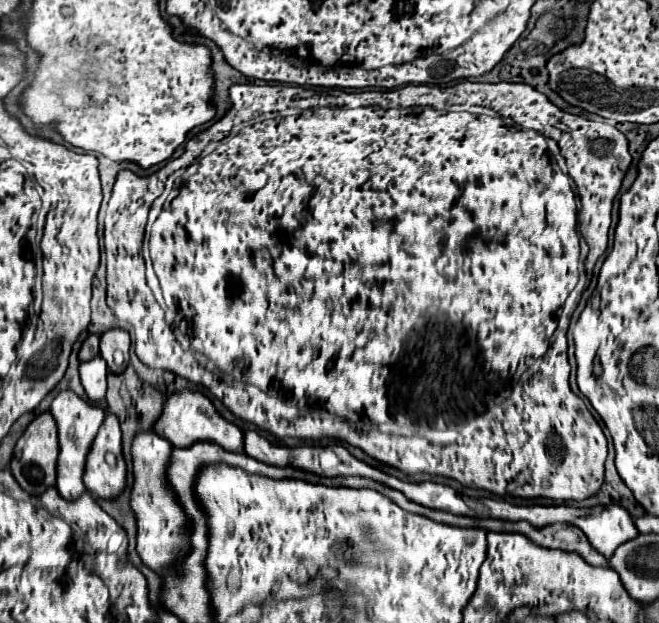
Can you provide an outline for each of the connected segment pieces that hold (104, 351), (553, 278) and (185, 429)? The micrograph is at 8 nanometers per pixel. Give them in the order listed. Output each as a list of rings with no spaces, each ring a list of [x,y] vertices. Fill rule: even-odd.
[[[108,330],[100,336],[100,356],[112,372],[124,372],[130,362],[130,334],[126,330]]]
[[[464,79],[456,84],[448,86],[432,86],[428,84],[408,84],[405,86],[408,86],[408,88],[402,86],[400,87],[400,90],[378,92],[378,102],[376,102],[376,104],[388,106],[388,110],[382,108],[382,106],[372,106],[372,100],[368,100],[368,98],[372,98],[370,92],[366,92],[366,94],[354,94],[354,92],[330,90],[330,102],[332,102],[332,106],[362,106],[362,108],[352,108],[352,110],[350,110],[350,108],[332,108],[332,106],[324,106],[324,108],[314,108],[314,110],[300,110],[300,112],[290,114],[290,116],[280,116],[280,114],[278,114],[278,116],[270,116],[270,118],[264,118],[264,120],[258,118],[256,122],[246,122],[246,120],[252,120],[252,118],[256,118],[256,116],[260,116],[260,114],[264,114],[264,112],[284,110],[284,108],[290,108],[290,106],[304,108],[304,88],[302,88],[302,86],[268,86],[268,84],[264,84],[264,86],[254,86],[254,84],[234,84],[234,86],[230,86],[230,90],[228,90],[228,96],[230,96],[230,102],[232,102],[230,110],[228,110],[218,122],[214,122],[208,130],[204,130],[204,132],[200,132],[200,134],[196,134],[196,136],[188,140],[185,143],[185,151],[180,157],[170,159],[164,166],[162,166],[162,168],[158,168],[156,172],[152,172],[152,174],[148,174],[148,176],[138,176],[138,174],[134,174],[132,170],[126,170],[126,168],[118,172],[116,182],[114,182],[114,190],[112,190],[112,198],[110,198],[110,202],[108,202],[106,218],[104,218],[104,248],[106,248],[106,268],[108,268],[108,270],[106,270],[106,280],[108,280],[108,306],[110,306],[110,310],[114,312],[114,316],[116,316],[118,320],[126,320],[128,324],[132,324],[132,328],[134,328],[134,348],[136,348],[136,354],[138,354],[138,358],[140,358],[142,364],[146,364],[148,368],[174,372],[174,374],[178,374],[178,376],[182,376],[182,378],[186,378],[186,380],[190,380],[190,382],[196,382],[196,384],[206,386],[206,388],[208,388],[216,398],[220,398],[220,400],[224,402],[224,406],[226,406],[228,410],[232,410],[238,418],[248,420],[248,422],[256,424],[258,428],[262,428],[262,430],[266,430],[266,432],[270,432],[270,434],[274,434],[274,436],[278,436],[278,438],[308,438],[308,440],[338,438],[338,440],[348,442],[350,446],[356,446],[356,448],[364,450],[368,456],[372,456],[372,458],[376,458],[376,460],[380,460],[380,462],[384,462],[384,464],[388,464],[388,466],[394,466],[394,468],[402,470],[404,474],[418,474],[418,472],[440,474],[440,476],[446,476],[446,478],[454,478],[454,480],[462,482],[464,486],[490,490],[490,492],[500,494],[500,496],[510,494],[510,496],[522,496],[522,498],[538,498],[538,496],[544,496],[544,498],[552,498],[552,500],[586,500],[586,498],[594,496],[594,494],[600,490],[602,482],[604,482],[604,460],[606,460],[606,454],[608,454],[608,448],[606,448],[606,436],[604,436],[600,424],[596,422],[596,418],[594,418],[594,416],[590,414],[590,410],[586,408],[584,400],[578,398],[578,396],[570,390],[570,382],[568,382],[568,376],[570,376],[570,364],[568,364],[568,356],[566,356],[566,342],[564,342],[564,344],[558,344],[558,342],[554,340],[552,346],[550,346],[550,338],[552,338],[556,326],[558,326],[558,322],[556,322],[556,314],[558,314],[558,310],[562,308],[566,296],[568,296],[568,294],[572,292],[572,288],[578,284],[579,276],[585,276],[586,286],[588,283],[586,275],[590,276],[592,274],[596,260],[606,252],[606,246],[608,246],[608,228],[610,228],[610,222],[612,222],[612,216],[610,216],[610,214],[612,214],[614,196],[620,192],[620,184],[622,184],[624,174],[626,174],[626,170],[628,170],[628,166],[630,166],[630,162],[632,162],[632,156],[630,156],[630,152],[628,152],[628,138],[626,138],[618,128],[610,126],[610,124],[604,124],[604,122],[592,122],[592,120],[582,118],[581,115],[575,115],[561,110],[550,102],[544,94],[540,94],[538,90],[534,90],[534,88],[528,86],[528,84],[514,84],[514,82],[498,82],[498,84],[478,83]],[[410,86],[422,86],[422,90],[428,90],[430,106],[412,106],[412,110],[392,110],[392,108],[404,108],[404,90],[412,90]],[[240,122],[246,122],[246,124],[244,124],[238,132],[228,134],[228,132],[232,130],[232,126],[236,126],[236,124],[240,124]],[[546,139],[554,141],[556,145],[546,144]],[[210,140],[220,140],[220,142],[216,144],[216,148],[214,148],[210,154],[206,154],[206,156],[198,156],[200,150],[204,150],[204,146],[206,146]],[[178,180],[182,180],[182,182],[202,182],[202,196],[196,196],[196,194],[192,194],[192,196],[178,196],[178,194],[176,194],[176,196],[174,196],[172,192],[174,192]],[[160,306],[168,306],[168,308],[176,314],[176,326],[178,326],[182,332],[184,332],[184,328],[186,328],[186,332],[184,332],[184,334],[186,334],[186,340],[188,340],[186,348],[182,348],[182,344],[176,340],[172,328],[164,322],[164,310],[162,310]]]
[[[182,390],[172,394],[166,404],[164,404],[164,412],[158,418],[158,422],[154,424],[154,432],[166,440],[170,440],[176,448],[184,448],[184,446],[192,446],[192,442],[196,440],[212,440],[218,446],[222,446],[224,450],[232,450],[232,452],[244,452],[244,432],[224,420],[218,410],[214,408],[214,404],[200,392],[190,392],[190,390]]]

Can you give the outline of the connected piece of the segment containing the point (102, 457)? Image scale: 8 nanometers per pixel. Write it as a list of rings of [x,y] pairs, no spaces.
[[[108,414],[90,448],[84,484],[98,498],[116,498],[126,488],[126,474],[120,420],[114,414]]]

